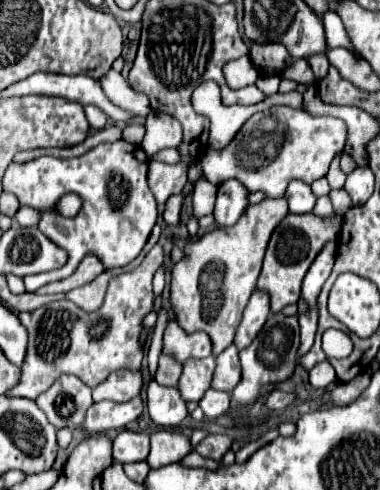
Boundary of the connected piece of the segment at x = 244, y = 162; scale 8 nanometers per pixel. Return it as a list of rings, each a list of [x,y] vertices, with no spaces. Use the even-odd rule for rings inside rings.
[[[274,106],[268,112],[254,114],[238,132],[236,140],[224,150],[208,148],[200,158],[202,174],[212,184],[222,184],[230,178],[240,180],[250,192],[264,192],[268,198],[280,198],[290,180],[300,178],[312,184],[324,178],[330,162],[344,150],[346,126],[338,118],[312,118],[304,110],[290,106]]]

